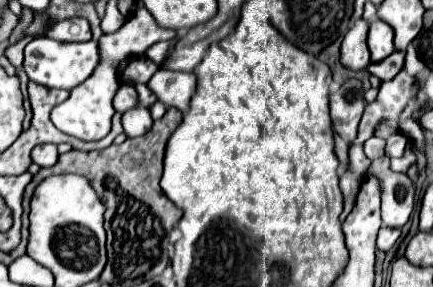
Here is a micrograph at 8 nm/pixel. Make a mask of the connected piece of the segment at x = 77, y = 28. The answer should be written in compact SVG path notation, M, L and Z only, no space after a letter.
M73 17L57 23L47 35L59 39L59 41L89 41L91 39L91 29L87 19L83 17Z

